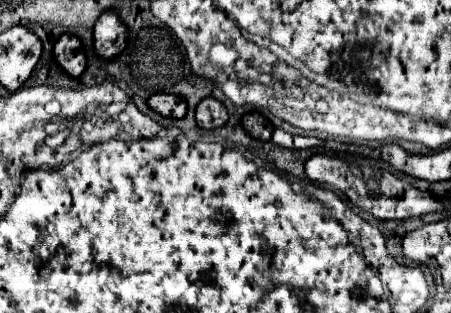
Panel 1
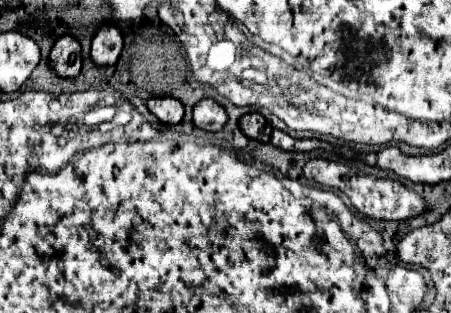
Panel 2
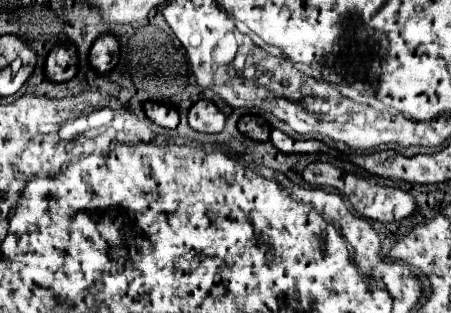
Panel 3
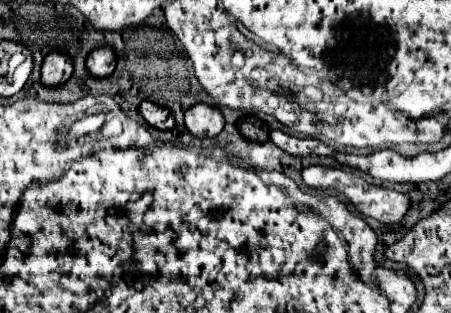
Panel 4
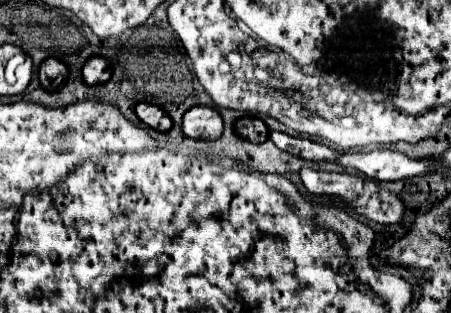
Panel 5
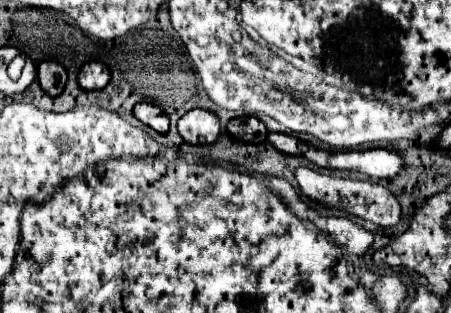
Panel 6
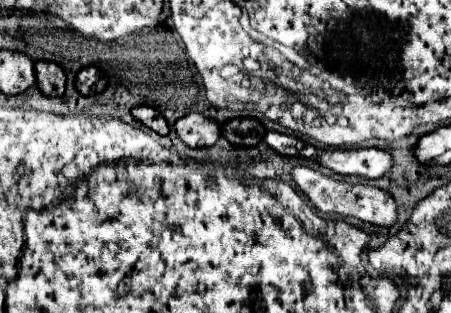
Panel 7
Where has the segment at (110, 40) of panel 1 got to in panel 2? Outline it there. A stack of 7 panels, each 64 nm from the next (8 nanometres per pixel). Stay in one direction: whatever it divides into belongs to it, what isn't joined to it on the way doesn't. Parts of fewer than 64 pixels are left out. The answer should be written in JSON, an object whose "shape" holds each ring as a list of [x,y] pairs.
{"shape":[[[104,22],[98,26],[98,30],[92,38],[92,60],[98,66],[116,64],[116,60],[122,52],[122,46],[124,46],[122,30],[114,22]]]}

